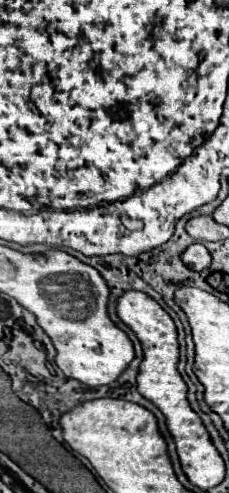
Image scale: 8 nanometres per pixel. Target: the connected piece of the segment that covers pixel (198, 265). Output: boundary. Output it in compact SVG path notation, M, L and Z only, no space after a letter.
M193 243L189 245L183 253L181 253L181 261L193 269L193 271L203 271L211 265L211 257L209 257L209 251L201 245L201 243Z

